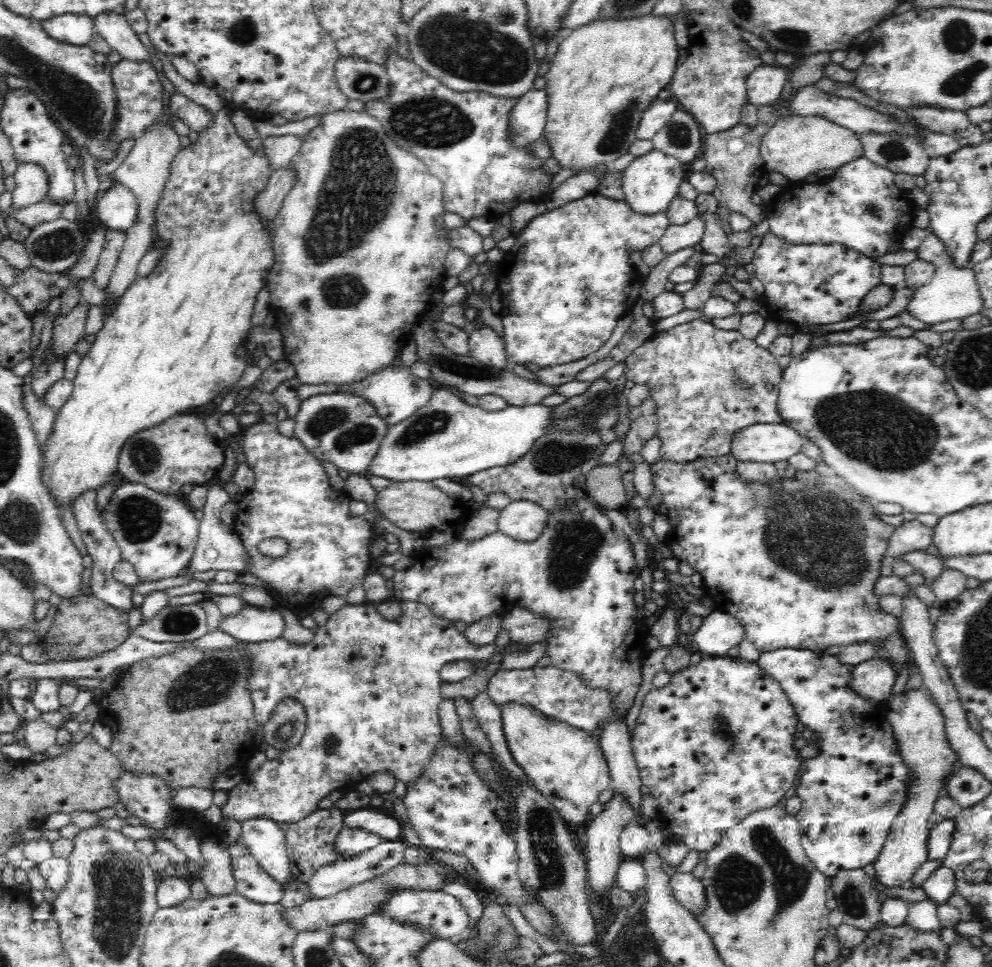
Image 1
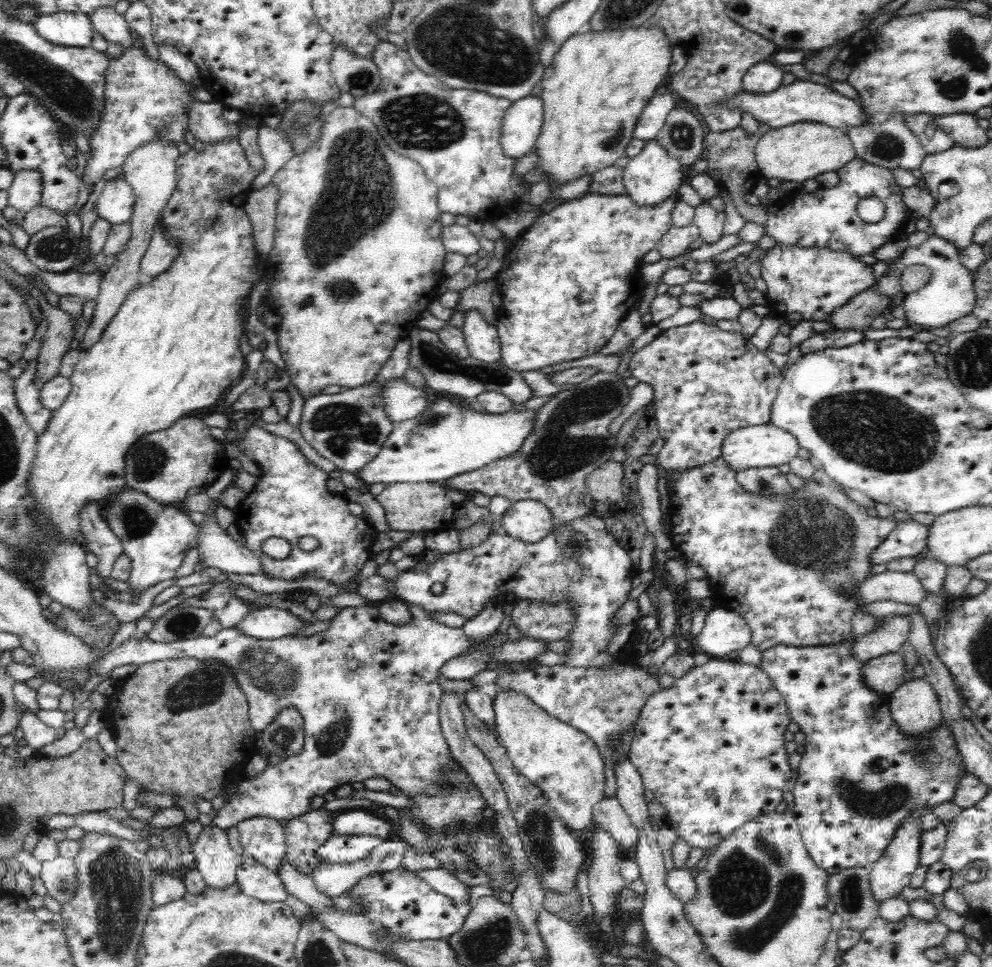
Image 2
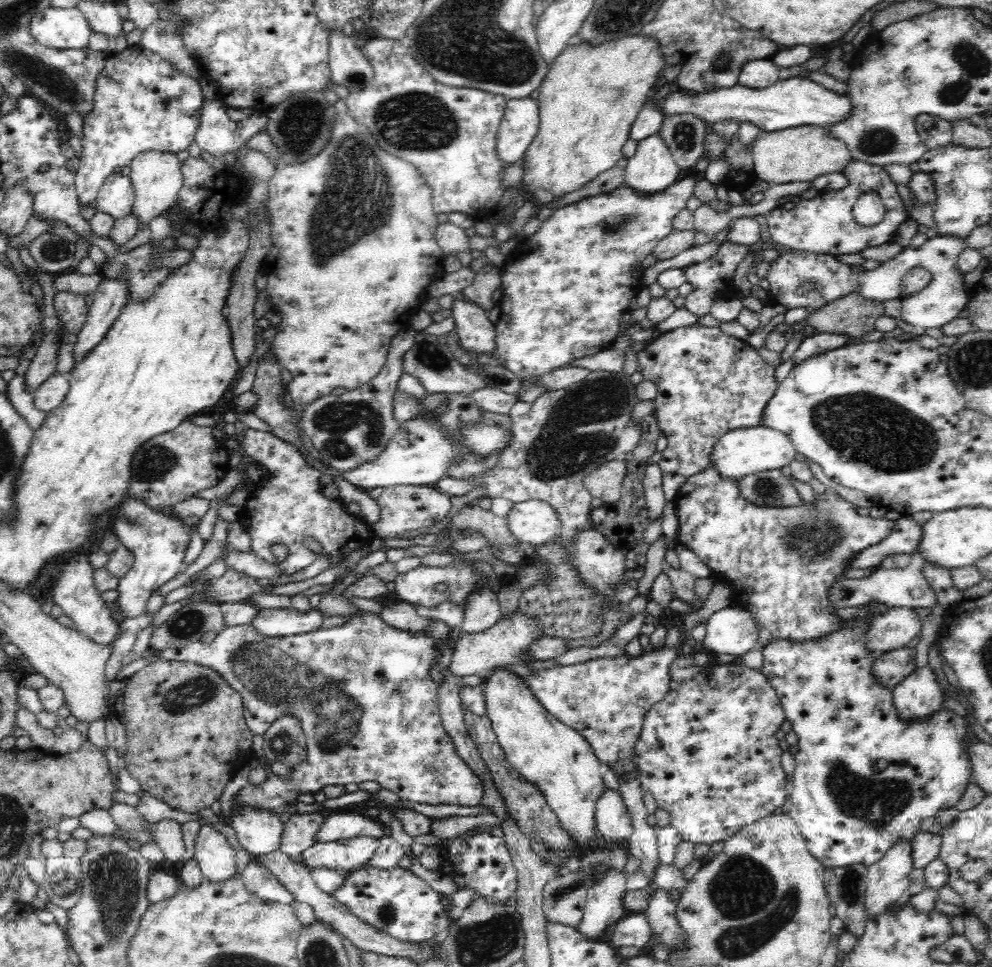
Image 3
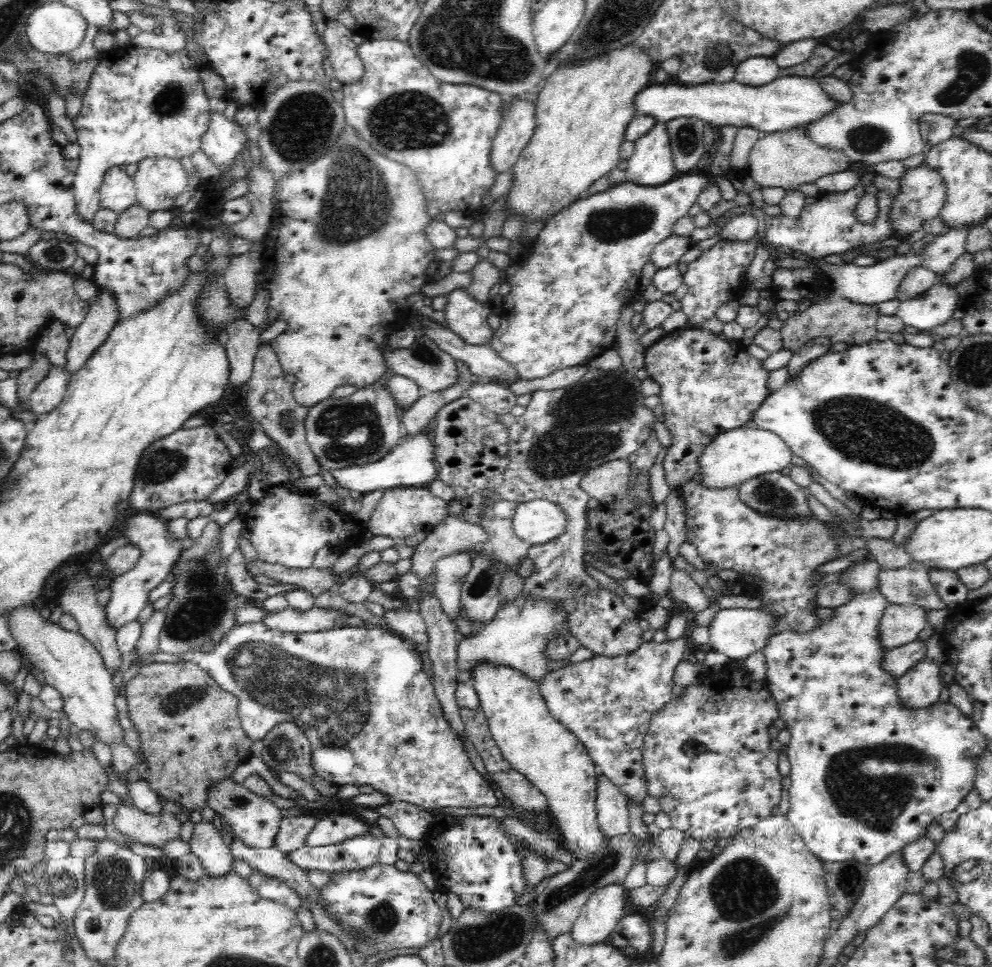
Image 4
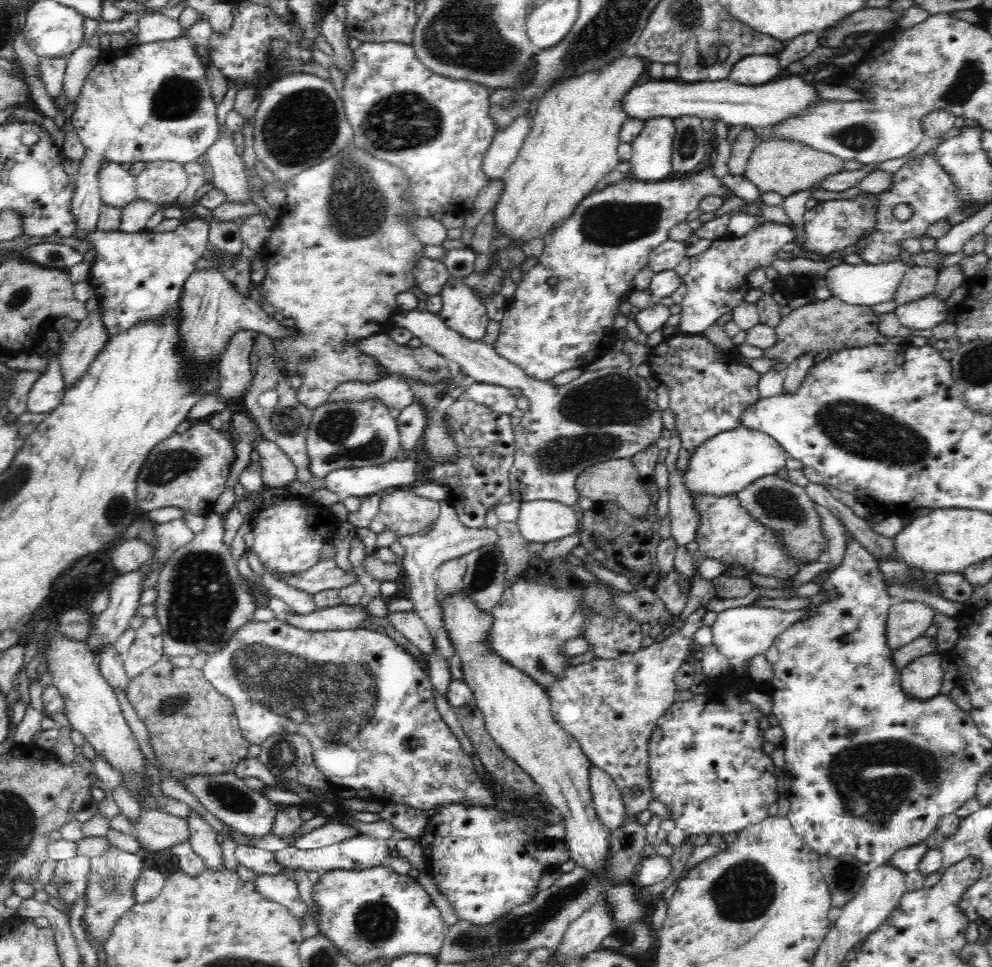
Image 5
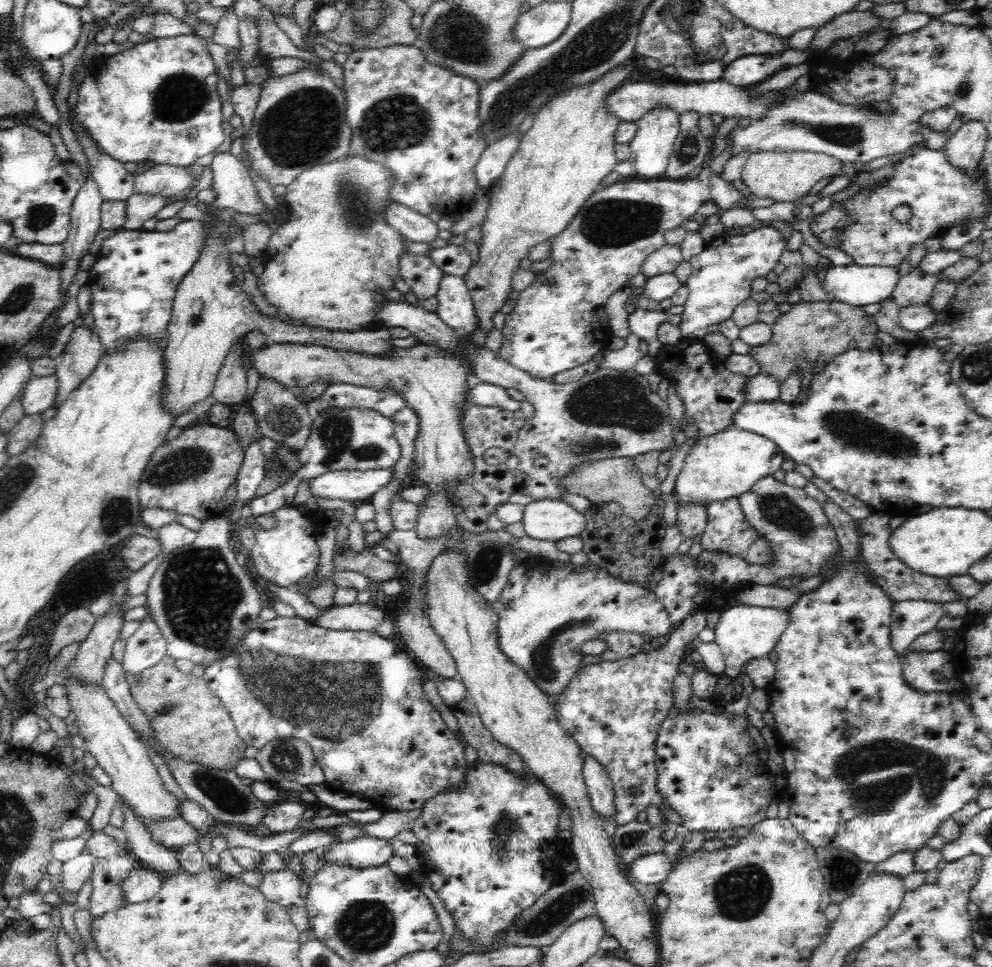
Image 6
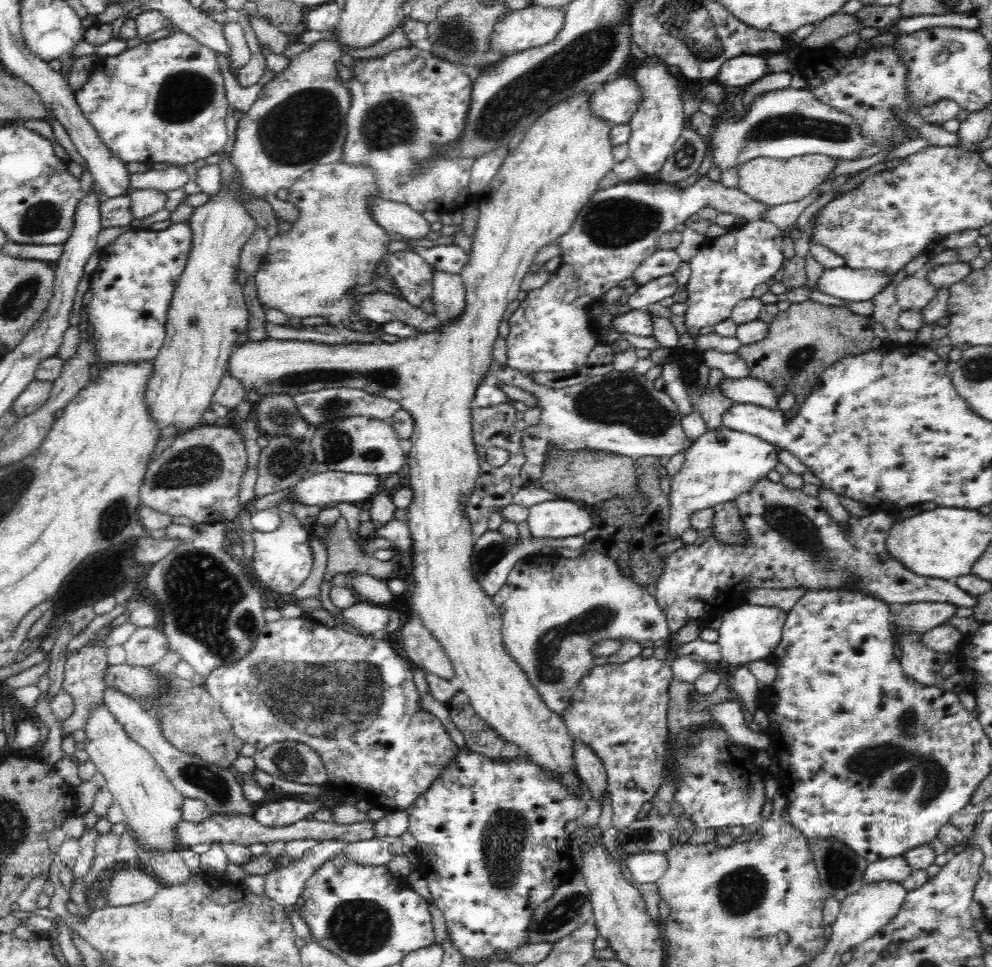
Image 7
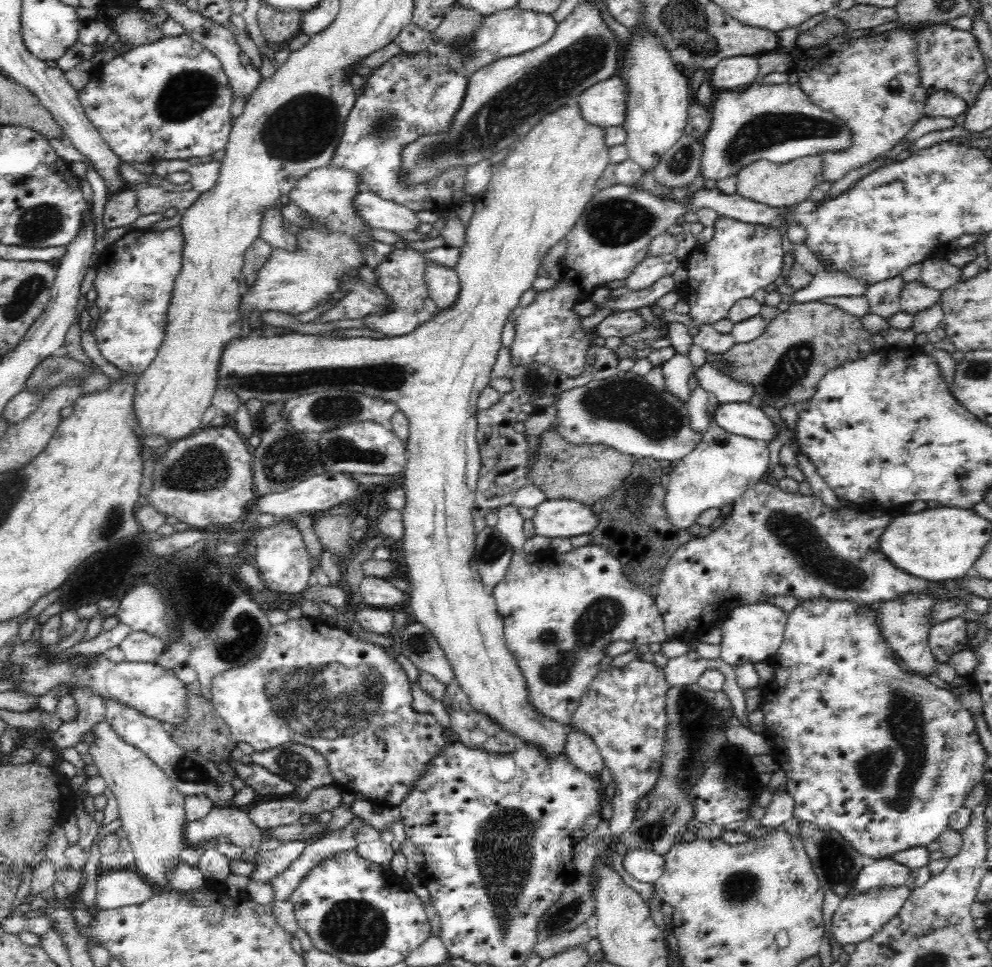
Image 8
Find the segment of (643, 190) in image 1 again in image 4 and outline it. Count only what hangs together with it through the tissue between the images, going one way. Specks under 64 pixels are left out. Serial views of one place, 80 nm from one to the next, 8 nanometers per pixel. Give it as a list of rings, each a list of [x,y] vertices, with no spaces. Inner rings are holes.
[[[656,122],[645,136],[634,141],[634,152],[627,158],[626,180],[654,187],[676,178],[668,123]]]

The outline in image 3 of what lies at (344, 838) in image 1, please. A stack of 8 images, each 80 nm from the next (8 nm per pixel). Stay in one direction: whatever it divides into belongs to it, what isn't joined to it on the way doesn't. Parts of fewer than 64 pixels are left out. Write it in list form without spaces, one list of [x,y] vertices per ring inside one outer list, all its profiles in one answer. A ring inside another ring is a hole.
[[[365,836],[314,843],[314,846],[302,850],[300,864],[308,870],[326,867],[330,870],[350,872],[366,866],[378,845],[379,839]]]

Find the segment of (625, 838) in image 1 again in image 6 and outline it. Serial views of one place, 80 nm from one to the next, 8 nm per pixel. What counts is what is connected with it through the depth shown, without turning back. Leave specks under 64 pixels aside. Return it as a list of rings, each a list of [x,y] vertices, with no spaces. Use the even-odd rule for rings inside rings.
[[[582,754],[582,777],[591,808],[599,817],[615,816],[614,791],[607,770],[593,756]]]

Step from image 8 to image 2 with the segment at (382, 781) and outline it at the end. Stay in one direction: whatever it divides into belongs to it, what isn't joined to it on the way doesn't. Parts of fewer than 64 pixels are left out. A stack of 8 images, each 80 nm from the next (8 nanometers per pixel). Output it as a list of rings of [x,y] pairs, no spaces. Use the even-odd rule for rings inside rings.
[[[366,605],[362,608],[346,608],[340,612],[335,618],[331,620],[331,625],[327,630],[318,632],[312,635],[288,635],[282,638],[274,640],[260,640],[258,638],[252,638],[247,634],[244,634],[236,627],[221,629],[215,636],[204,637],[199,636],[190,640],[181,640],[167,643],[153,643],[150,639],[138,641],[134,637],[130,637],[125,640],[117,649],[112,652],[107,652],[100,662],[94,662],[92,664],[92,673],[94,675],[106,675],[112,672],[114,668],[124,666],[126,664],[142,665],[150,662],[159,662],[158,660],[174,660],[179,658],[194,658],[201,660],[202,662],[217,662],[221,666],[225,666],[227,670],[233,672],[233,678],[236,680],[238,687],[242,689],[246,702],[248,703],[248,719],[252,728],[257,732],[262,732],[266,726],[268,726],[280,710],[286,707],[292,707],[300,713],[305,728],[305,745],[303,751],[290,758],[282,759],[282,762],[278,767],[273,766],[271,763],[267,764],[267,767],[261,775],[254,779],[248,779],[242,781],[238,788],[233,792],[233,795],[223,808],[216,811],[216,815],[212,818],[210,825],[217,826],[222,830],[226,830],[230,827],[235,827],[240,820],[246,820],[251,817],[269,817],[276,820],[292,820],[295,817],[304,815],[306,810],[309,810],[309,800],[312,796],[321,796],[326,792],[331,792],[336,786],[341,784],[352,785],[353,782],[363,782],[367,778],[384,778],[393,788],[400,790],[401,794],[413,799],[418,795],[435,795],[436,793],[445,793],[446,789],[457,789],[459,786],[453,784],[453,782],[447,782],[447,780],[455,775],[459,768],[462,767],[451,756],[449,744],[443,735],[441,729],[441,720],[439,719],[439,704],[442,696],[442,687],[439,685],[438,676],[439,671],[445,666],[445,663],[470,650],[472,641],[465,635],[462,628],[450,628],[442,625],[442,623],[436,621],[436,619],[429,618],[427,612],[425,612],[420,606],[410,605],[410,613],[412,613],[413,621],[410,624],[404,626],[398,626],[386,622],[380,617],[380,612],[376,608],[370,608]]]

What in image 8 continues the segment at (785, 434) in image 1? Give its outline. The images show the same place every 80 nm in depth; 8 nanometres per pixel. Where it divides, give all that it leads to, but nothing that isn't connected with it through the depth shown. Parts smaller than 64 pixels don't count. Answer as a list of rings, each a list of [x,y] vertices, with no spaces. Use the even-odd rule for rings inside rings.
[[[711,420],[700,444],[677,462],[669,474],[664,508],[676,529],[686,531],[708,509],[733,504],[741,494],[752,488],[768,468],[768,443],[734,435]]]

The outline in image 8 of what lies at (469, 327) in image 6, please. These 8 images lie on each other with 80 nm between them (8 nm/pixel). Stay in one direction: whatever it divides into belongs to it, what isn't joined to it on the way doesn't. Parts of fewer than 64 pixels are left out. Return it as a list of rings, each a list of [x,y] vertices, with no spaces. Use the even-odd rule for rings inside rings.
[[[424,260],[424,285],[439,310],[448,308],[458,298],[458,277],[453,268]]]

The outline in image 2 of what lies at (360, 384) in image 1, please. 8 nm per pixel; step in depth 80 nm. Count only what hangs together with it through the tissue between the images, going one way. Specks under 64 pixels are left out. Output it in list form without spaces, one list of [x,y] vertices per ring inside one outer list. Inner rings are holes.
[[[404,378],[392,379],[383,388],[383,403],[386,414],[395,424],[415,419],[426,410],[431,401],[426,390],[416,389]]]

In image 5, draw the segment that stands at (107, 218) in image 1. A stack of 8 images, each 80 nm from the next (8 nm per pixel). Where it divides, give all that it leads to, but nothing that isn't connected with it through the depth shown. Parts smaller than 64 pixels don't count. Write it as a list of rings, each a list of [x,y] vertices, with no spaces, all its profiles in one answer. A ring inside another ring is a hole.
[[[102,162],[96,172],[98,193],[103,204],[124,208],[137,198],[135,176],[125,170],[121,164]]]

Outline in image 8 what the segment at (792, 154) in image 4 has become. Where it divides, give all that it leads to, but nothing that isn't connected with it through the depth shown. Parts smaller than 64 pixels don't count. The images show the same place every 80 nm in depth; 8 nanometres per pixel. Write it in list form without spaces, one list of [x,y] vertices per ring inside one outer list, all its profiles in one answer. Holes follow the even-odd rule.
[[[805,156],[784,164],[772,164],[767,160],[757,160],[745,166],[736,177],[736,194],[742,199],[753,200],[772,208],[794,206],[809,200],[812,191],[821,184],[822,157]]]

